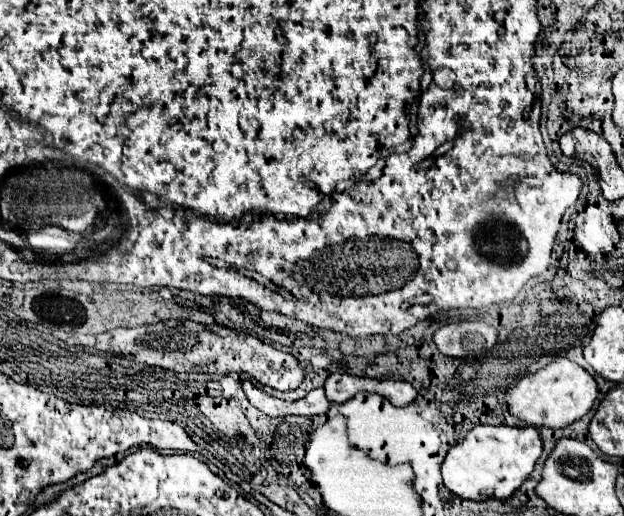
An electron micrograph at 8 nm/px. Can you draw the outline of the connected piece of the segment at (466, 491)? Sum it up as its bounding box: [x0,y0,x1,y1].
[442,426,542,500]

